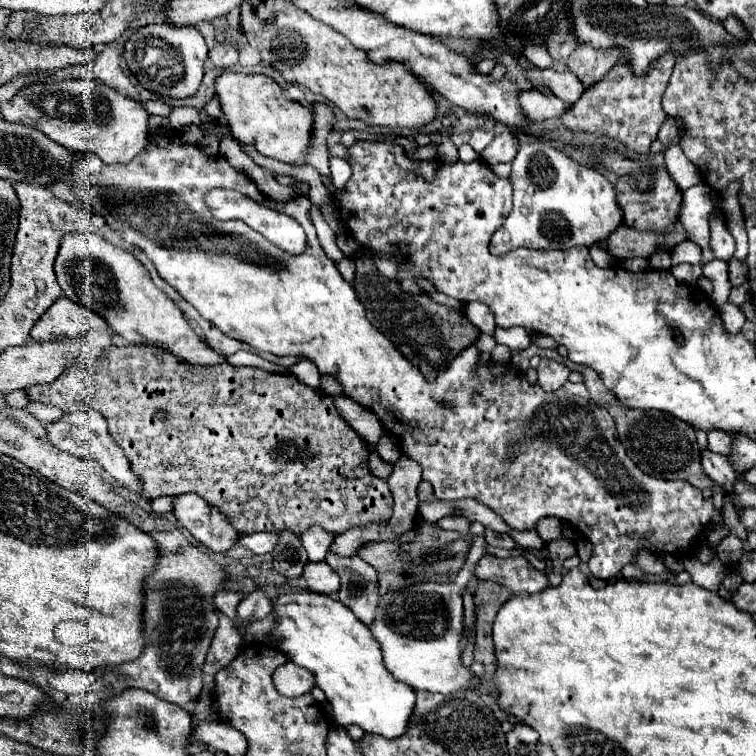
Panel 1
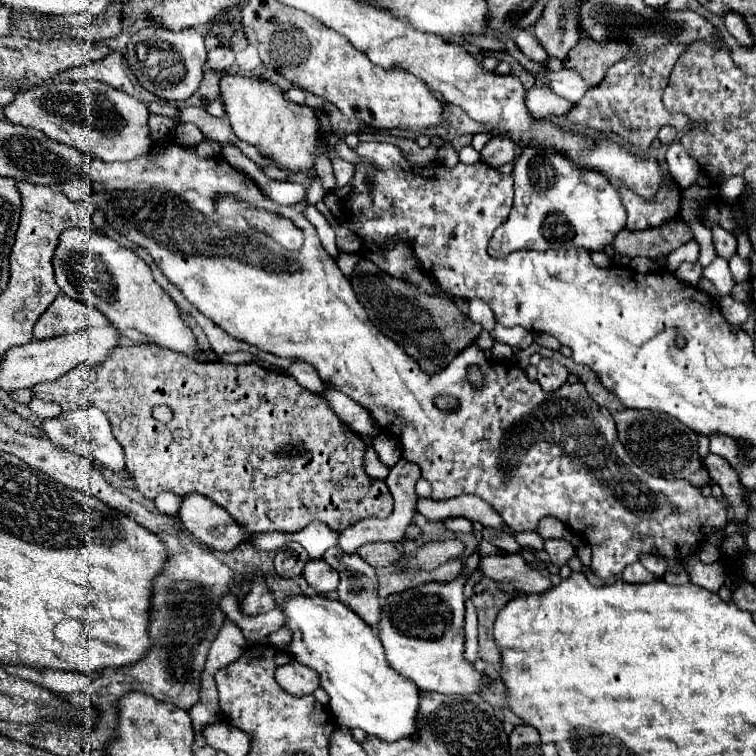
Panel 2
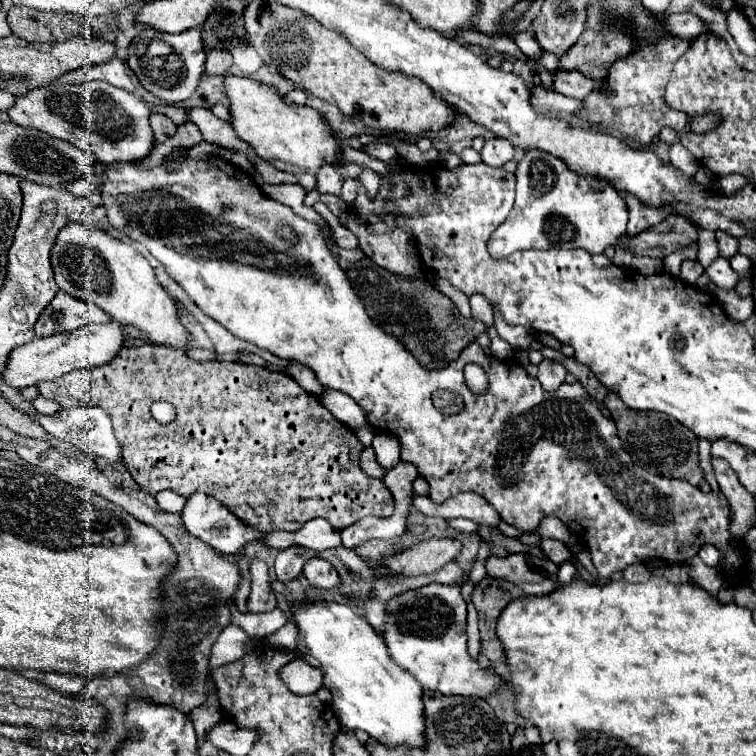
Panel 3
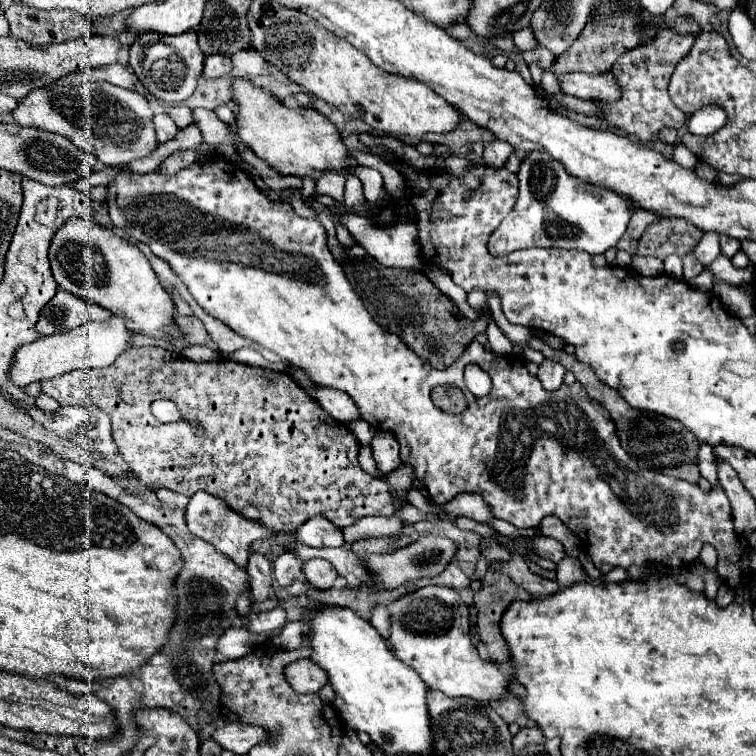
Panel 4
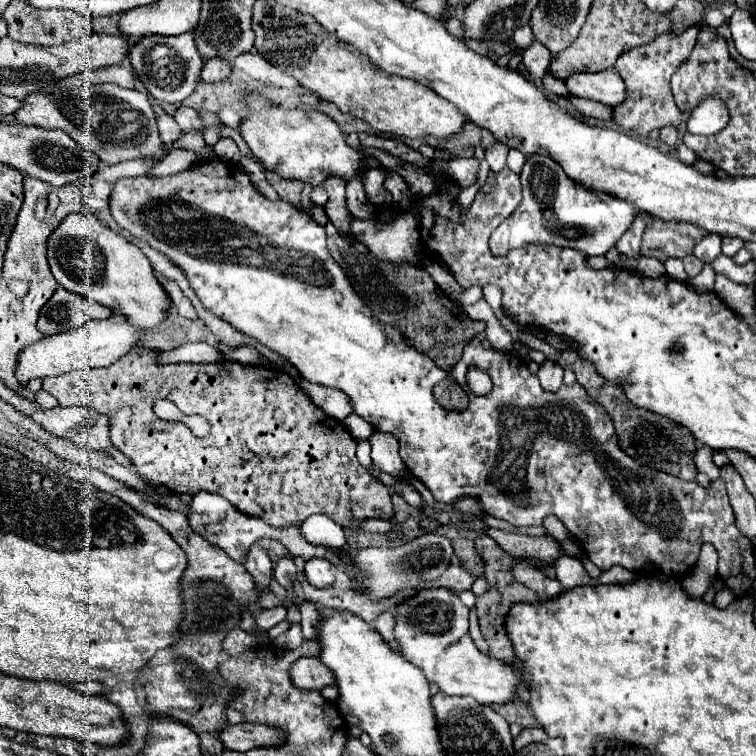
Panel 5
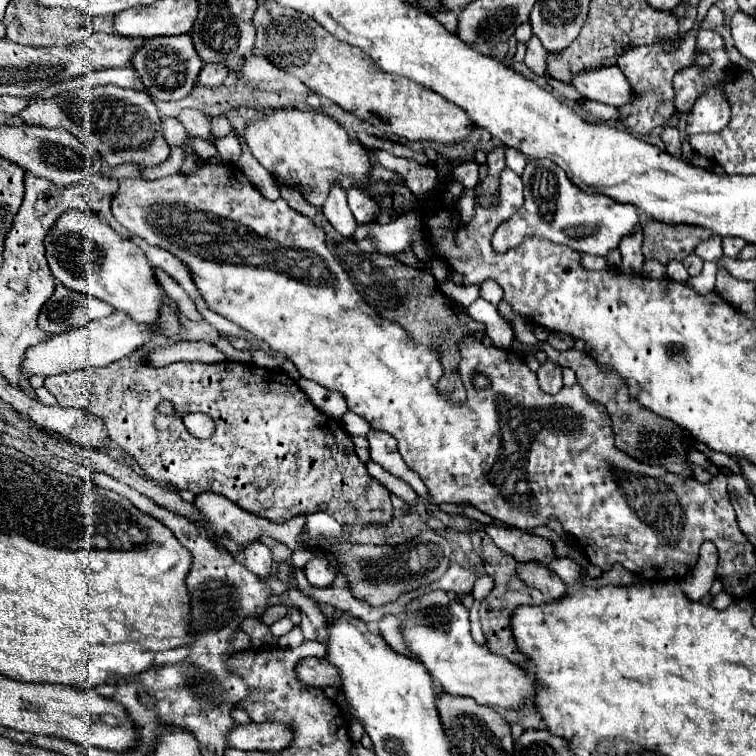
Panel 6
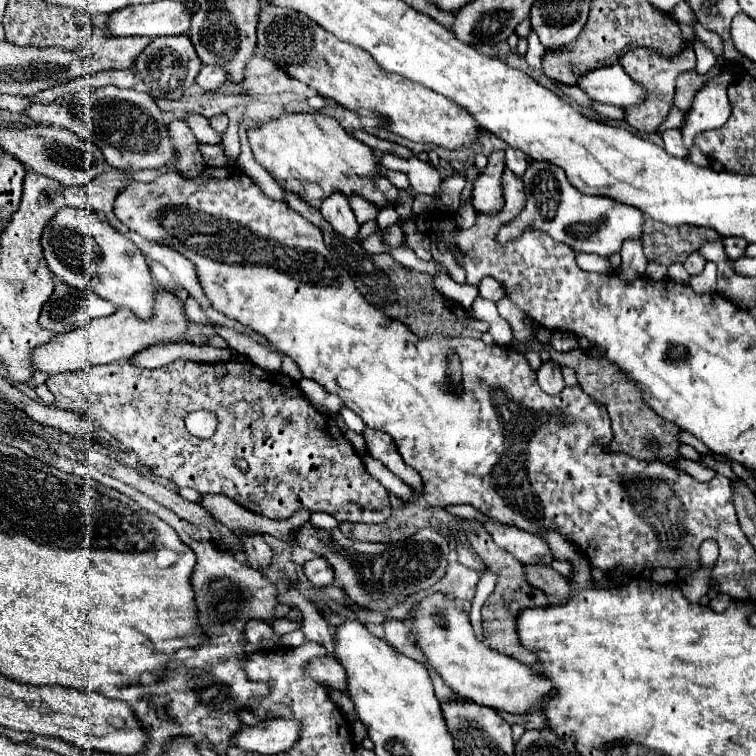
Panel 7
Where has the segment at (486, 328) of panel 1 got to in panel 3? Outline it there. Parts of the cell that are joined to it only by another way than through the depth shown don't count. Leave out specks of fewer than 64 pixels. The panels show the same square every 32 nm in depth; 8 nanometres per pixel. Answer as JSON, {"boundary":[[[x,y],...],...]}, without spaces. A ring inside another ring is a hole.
{"boundary":[[[472,294],[472,296],[470,296],[470,308],[472,308],[472,314],[474,314],[476,320],[482,320],[486,326],[492,326],[492,324],[494,324],[492,306],[490,306],[488,300],[484,300],[484,296]]]}

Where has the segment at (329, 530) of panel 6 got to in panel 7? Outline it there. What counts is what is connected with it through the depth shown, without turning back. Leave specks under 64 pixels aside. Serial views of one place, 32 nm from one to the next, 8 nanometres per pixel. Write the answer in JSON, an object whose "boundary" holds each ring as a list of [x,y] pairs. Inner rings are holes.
{"boundary":[[[314,512],[314,514],[310,516],[310,522],[312,522],[314,528],[322,528],[322,530],[338,528],[338,522],[336,522],[330,514],[326,514],[326,512]]]}

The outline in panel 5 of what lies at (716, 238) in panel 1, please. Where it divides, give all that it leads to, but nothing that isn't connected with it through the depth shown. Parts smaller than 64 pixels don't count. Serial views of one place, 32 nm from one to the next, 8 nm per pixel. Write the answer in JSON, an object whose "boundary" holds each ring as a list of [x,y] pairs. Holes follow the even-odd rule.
{"boundary":[[[722,238],[722,252],[726,254],[726,256],[734,256],[740,248],[744,246],[744,240],[736,240],[736,238]]]}

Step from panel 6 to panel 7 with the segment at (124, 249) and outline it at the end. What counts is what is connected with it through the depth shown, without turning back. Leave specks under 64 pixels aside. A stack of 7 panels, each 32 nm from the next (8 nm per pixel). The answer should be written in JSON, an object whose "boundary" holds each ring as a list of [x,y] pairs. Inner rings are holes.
{"boundary":[[[62,208],[44,226],[40,236],[42,252],[48,268],[68,286],[90,288],[118,308],[130,308],[138,318],[148,320],[154,312],[154,282],[148,262],[138,246],[128,236],[116,232],[90,208]]]}

